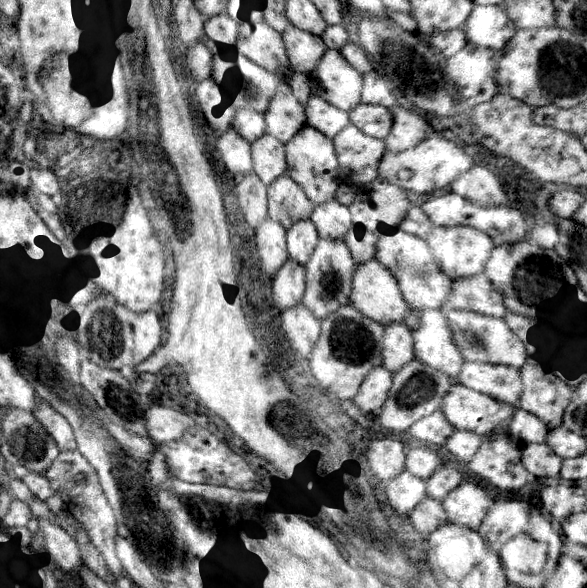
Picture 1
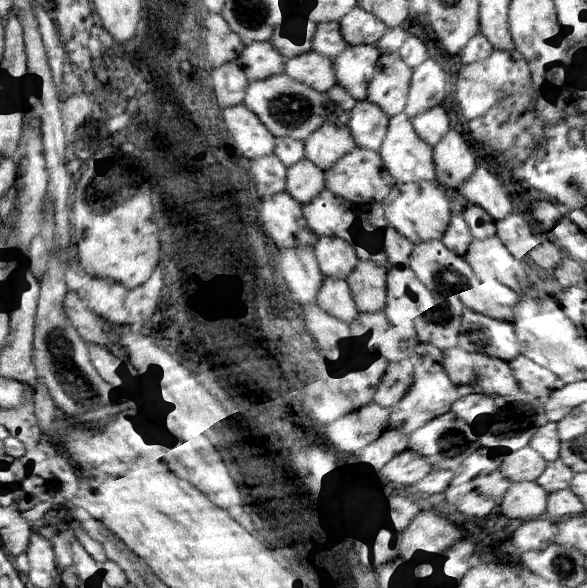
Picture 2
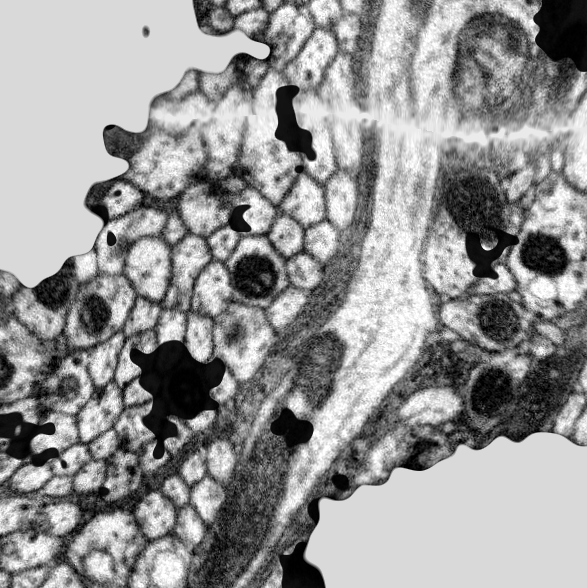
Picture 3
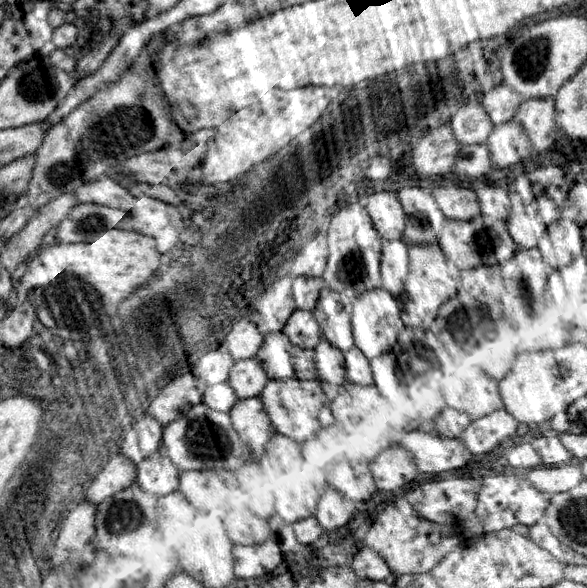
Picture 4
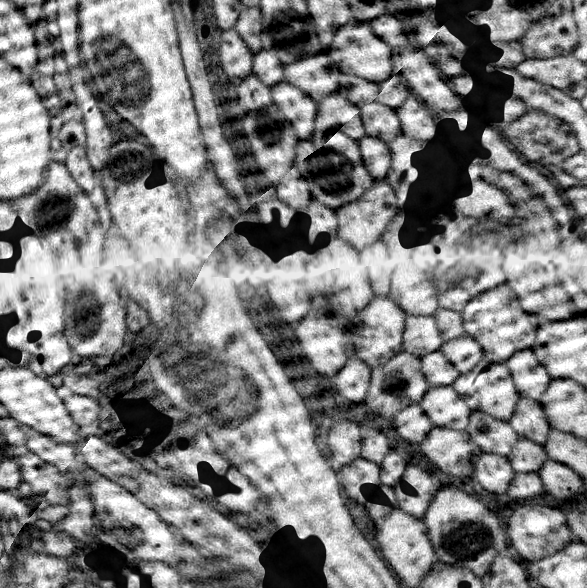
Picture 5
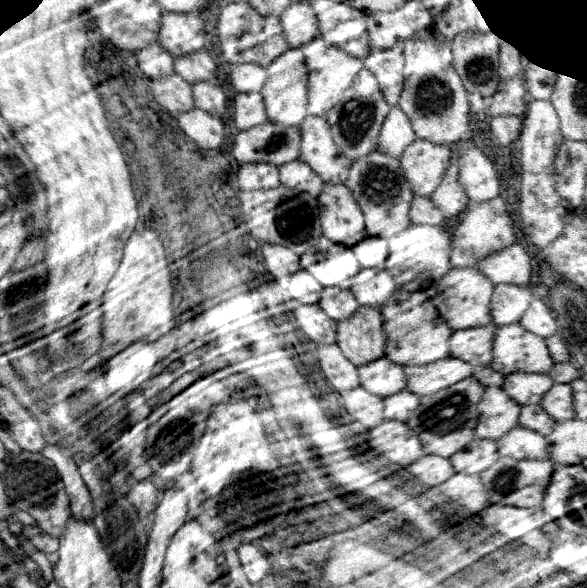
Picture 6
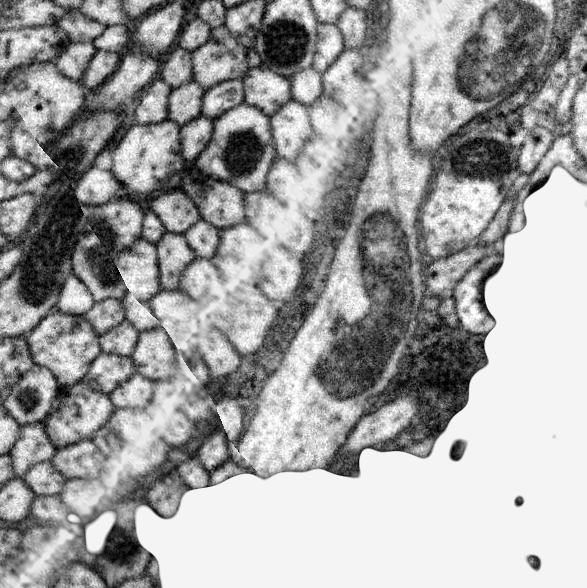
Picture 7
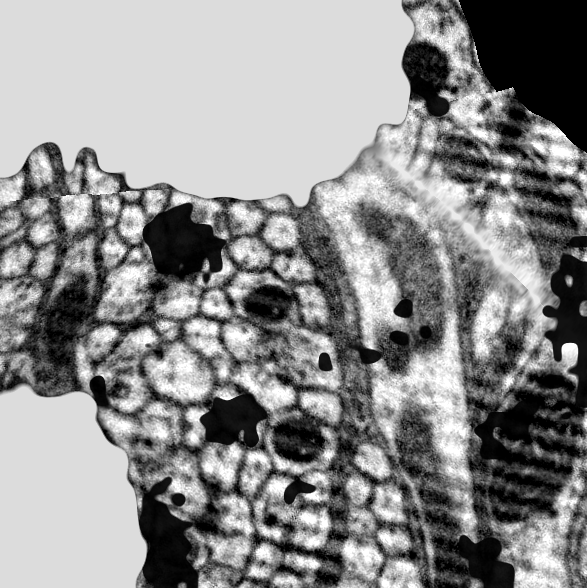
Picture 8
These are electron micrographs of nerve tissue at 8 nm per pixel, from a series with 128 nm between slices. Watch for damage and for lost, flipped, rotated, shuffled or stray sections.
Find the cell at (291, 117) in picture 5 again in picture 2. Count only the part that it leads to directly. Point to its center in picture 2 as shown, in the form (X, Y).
(304, 181)

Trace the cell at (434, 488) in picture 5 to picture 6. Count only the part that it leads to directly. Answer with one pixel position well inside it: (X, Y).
(181, 34)

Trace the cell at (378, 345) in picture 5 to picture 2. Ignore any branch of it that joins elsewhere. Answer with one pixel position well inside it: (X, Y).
(395, 383)

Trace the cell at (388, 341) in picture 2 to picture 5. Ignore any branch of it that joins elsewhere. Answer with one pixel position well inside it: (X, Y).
(350, 292)

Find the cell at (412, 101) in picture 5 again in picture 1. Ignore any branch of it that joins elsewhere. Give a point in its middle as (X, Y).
(408, 133)

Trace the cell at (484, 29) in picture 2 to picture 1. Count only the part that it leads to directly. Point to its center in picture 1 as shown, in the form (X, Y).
(439, 11)

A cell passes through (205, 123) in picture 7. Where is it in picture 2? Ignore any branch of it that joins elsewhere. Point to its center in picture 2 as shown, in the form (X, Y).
(408, 160)

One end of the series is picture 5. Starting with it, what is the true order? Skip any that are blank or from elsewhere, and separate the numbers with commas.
5, 7, 8, 3, 1, 6, 4, 2

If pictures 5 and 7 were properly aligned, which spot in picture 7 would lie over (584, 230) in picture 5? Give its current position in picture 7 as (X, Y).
(9, 241)

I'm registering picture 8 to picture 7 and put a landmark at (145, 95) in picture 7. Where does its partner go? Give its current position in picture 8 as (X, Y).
(98, 243)

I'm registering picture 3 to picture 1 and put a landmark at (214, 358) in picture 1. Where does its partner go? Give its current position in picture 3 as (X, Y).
(383, 329)

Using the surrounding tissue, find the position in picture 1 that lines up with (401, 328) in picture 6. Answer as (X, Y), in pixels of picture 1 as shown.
(316, 184)

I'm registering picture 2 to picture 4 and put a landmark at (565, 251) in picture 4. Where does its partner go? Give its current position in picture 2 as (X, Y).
(525, 456)

